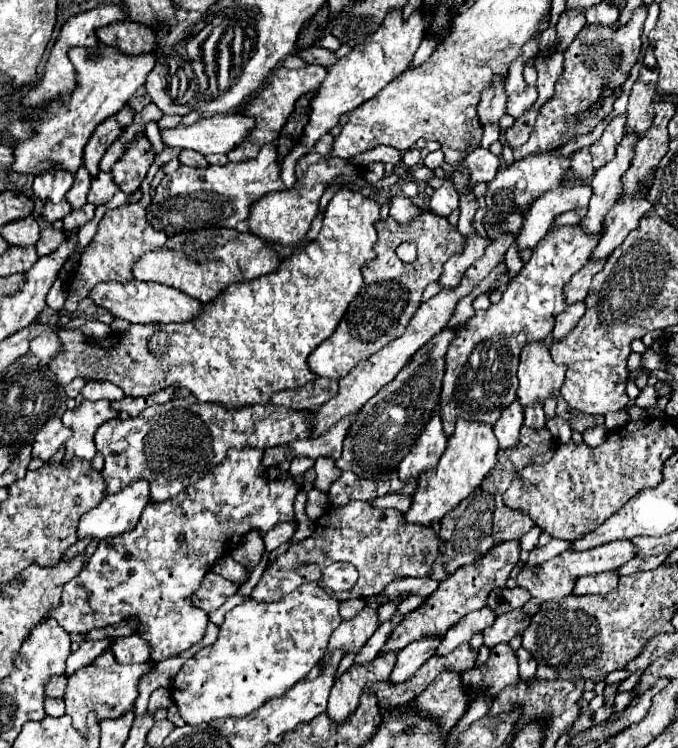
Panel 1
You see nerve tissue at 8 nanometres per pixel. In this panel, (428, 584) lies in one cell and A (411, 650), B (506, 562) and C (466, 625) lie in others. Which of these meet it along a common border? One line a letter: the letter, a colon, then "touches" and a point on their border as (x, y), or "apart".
A: apart
B: touches (433, 591)
C: apart

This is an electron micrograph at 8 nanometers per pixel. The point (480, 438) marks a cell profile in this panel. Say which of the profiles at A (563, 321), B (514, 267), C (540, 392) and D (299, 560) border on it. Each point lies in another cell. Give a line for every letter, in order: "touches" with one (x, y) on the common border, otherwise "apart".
A: apart
B: apart
C: apart
D: touches (413, 524)

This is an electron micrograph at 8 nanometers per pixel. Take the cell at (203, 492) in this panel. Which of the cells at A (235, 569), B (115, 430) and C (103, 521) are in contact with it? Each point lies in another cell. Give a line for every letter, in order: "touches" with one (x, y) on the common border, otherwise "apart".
A: touches (216, 560)
B: touches (209, 471)
C: touches (130, 529)

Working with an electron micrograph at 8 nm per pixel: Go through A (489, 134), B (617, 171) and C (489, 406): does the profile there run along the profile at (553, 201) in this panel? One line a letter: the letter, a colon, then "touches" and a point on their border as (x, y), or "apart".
A: apart
B: touches (591, 196)
C: touches (543, 238)

